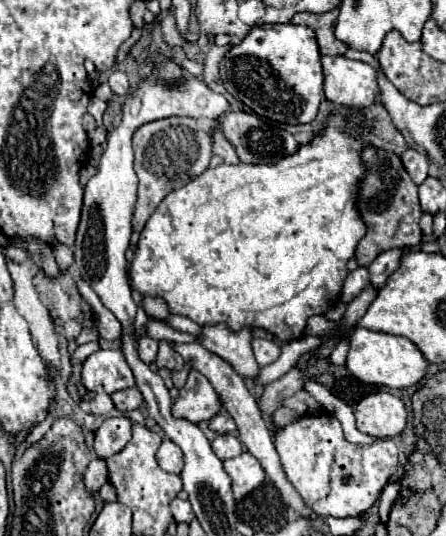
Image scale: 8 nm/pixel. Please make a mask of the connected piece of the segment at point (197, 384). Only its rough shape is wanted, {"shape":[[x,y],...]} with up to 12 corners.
{"shape":[[191,370],[173,414],[199,424],[223,410],[211,382]]}

